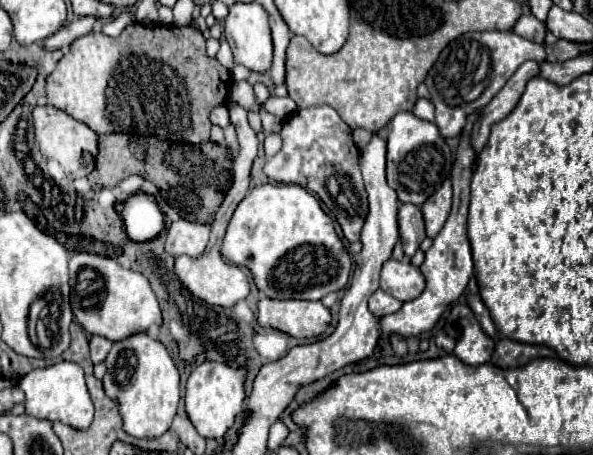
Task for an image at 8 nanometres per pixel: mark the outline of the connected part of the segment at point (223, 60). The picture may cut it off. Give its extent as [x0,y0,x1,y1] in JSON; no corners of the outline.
[216,36,234,72]

